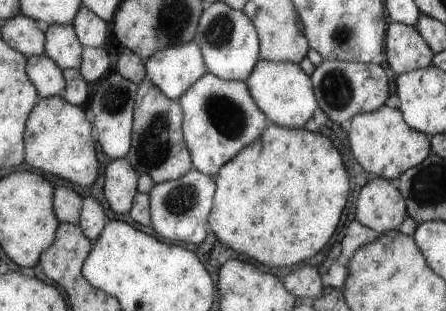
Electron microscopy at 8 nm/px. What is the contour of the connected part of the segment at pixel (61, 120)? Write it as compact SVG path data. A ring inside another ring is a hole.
M61 95L40 97L28 116L24 132L24 160L35 170L61 177L83 188L91 186L99 176L99 160L95 140L91 136L91 124L83 112L83 106L71 106Z

